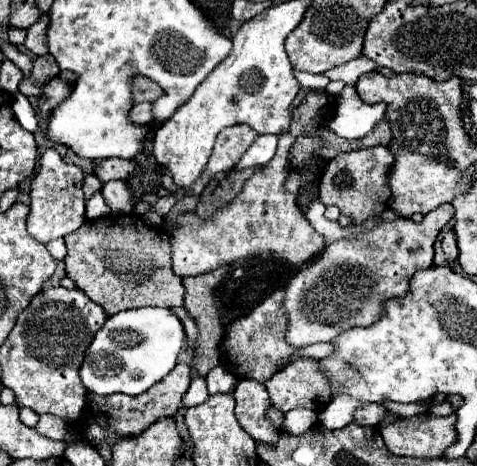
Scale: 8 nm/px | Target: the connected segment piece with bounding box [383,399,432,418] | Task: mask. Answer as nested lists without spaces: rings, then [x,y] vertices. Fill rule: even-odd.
[[[432,400],[420,401],[409,404],[400,404],[392,401],[385,401],[383,405],[391,412],[395,412],[402,418],[408,418],[423,414],[429,410]]]

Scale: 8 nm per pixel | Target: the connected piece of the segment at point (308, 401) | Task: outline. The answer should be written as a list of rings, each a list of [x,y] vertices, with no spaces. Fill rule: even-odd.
[[[298,357],[294,361],[290,361],[284,369],[276,371],[268,381],[266,381],[266,389],[270,395],[272,405],[282,411],[288,413],[292,409],[312,409],[312,411],[322,411],[332,397],[332,389],[330,389],[330,381],[326,381],[326,375],[322,371],[318,371],[318,359],[312,357]]]

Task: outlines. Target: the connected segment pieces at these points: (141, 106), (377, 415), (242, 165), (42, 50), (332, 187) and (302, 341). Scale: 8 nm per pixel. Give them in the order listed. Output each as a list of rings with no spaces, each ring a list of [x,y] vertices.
[[[138,103],[130,109],[130,121],[134,121],[136,125],[146,125],[152,121],[152,111],[150,111],[150,103]]]
[[[380,403],[362,405],[362,407],[358,407],[354,411],[354,423],[360,423],[360,425],[378,425],[384,415],[386,415],[386,409]]]
[[[260,135],[250,145],[250,149],[242,155],[236,169],[252,169],[252,167],[266,165],[276,153],[276,143],[278,143],[278,135]]]
[[[41,15],[32,27],[27,29],[27,36],[24,45],[36,55],[48,54],[48,46],[46,41],[46,30],[49,24],[48,15]]]
[[[368,147],[360,151],[340,153],[334,157],[320,179],[320,199],[324,205],[336,205],[342,215],[352,219],[352,225],[362,225],[368,219],[380,217],[388,209],[390,189],[388,171],[394,163],[394,155],[388,147]]]
[[[444,203],[438,209],[430,211],[420,223],[398,217],[392,221],[382,221],[380,225],[376,225],[366,233],[358,233],[340,241],[328,243],[314,263],[302,267],[288,281],[286,299],[282,303],[282,309],[286,313],[286,323],[288,323],[286,327],[288,345],[296,349],[304,349],[308,345],[334,341],[334,337],[338,337],[338,333],[344,333],[346,329],[370,327],[374,321],[378,321],[384,313],[384,301],[394,297],[404,297],[410,289],[410,279],[414,277],[414,273],[418,269],[432,267],[434,241],[442,231],[442,227],[448,225],[452,217],[454,217],[454,207],[450,203]]]

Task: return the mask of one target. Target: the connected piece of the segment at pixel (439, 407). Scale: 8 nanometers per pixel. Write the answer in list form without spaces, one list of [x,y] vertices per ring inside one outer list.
[[[448,401],[434,403],[434,405],[430,407],[430,413],[432,413],[432,415],[436,415],[436,417],[446,417],[446,415],[452,415],[454,411],[456,411],[456,407],[454,407],[452,403],[448,403]]]

